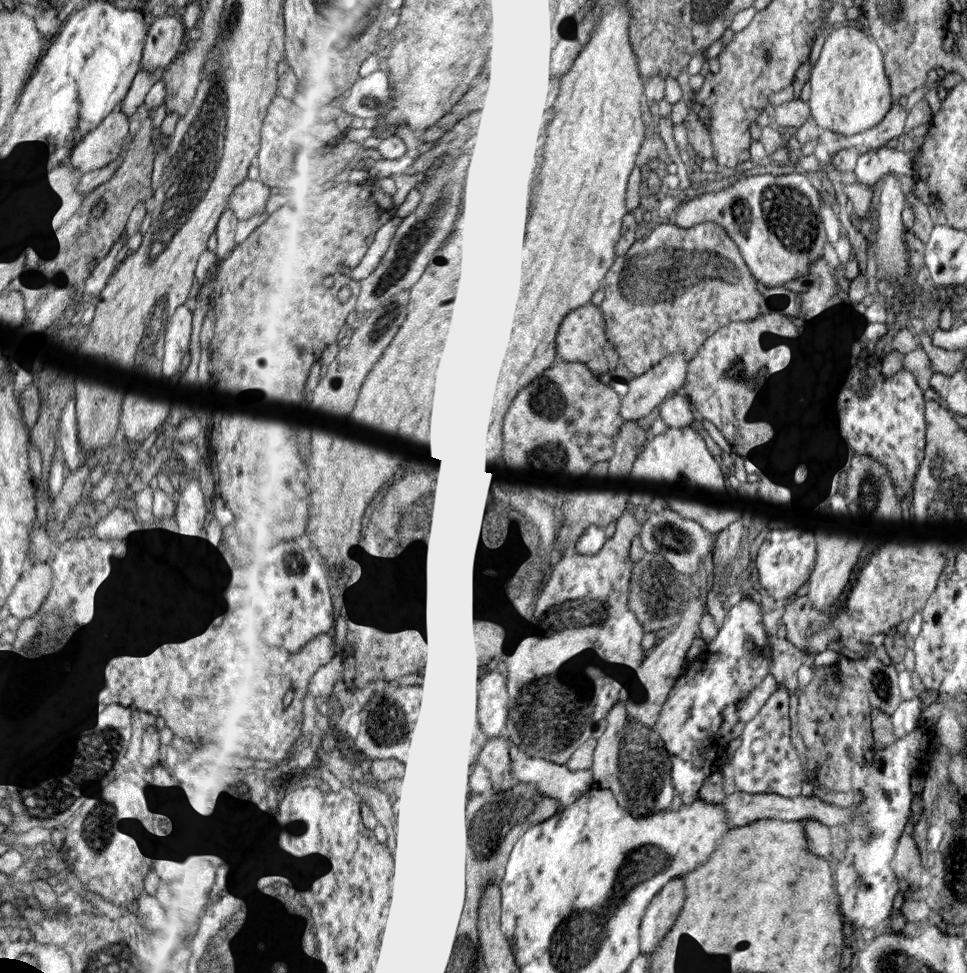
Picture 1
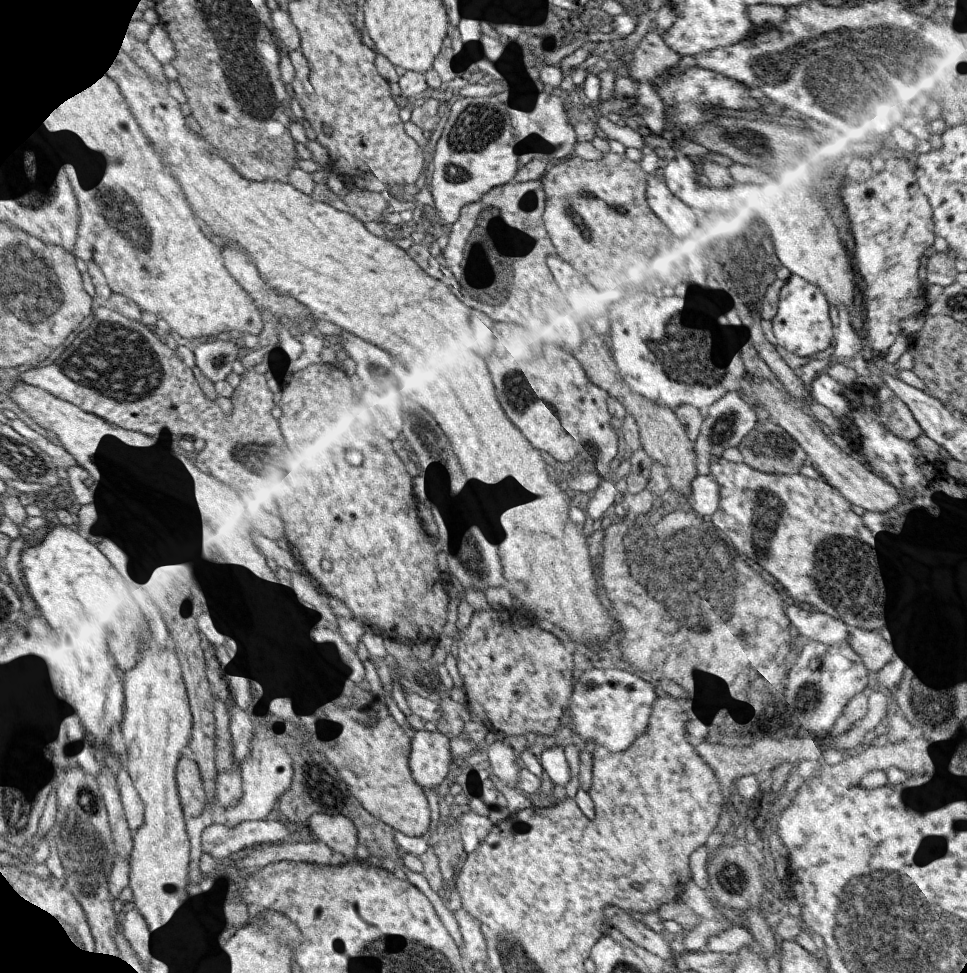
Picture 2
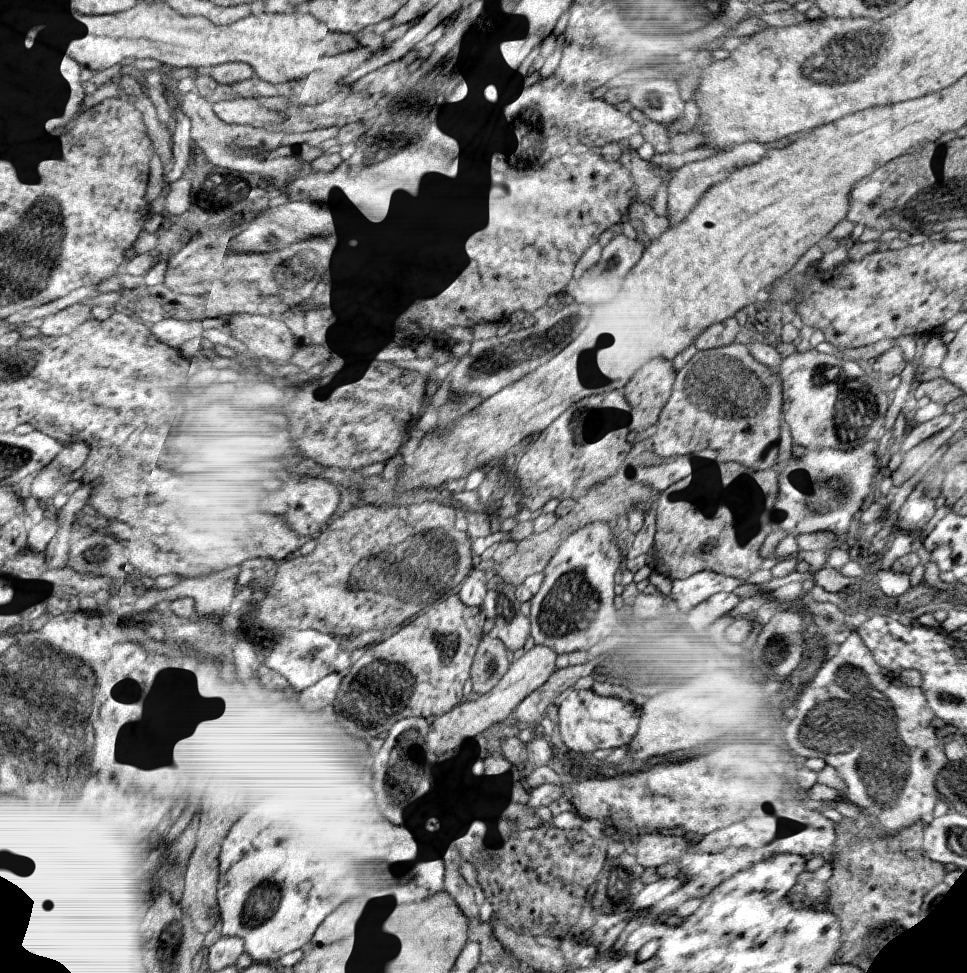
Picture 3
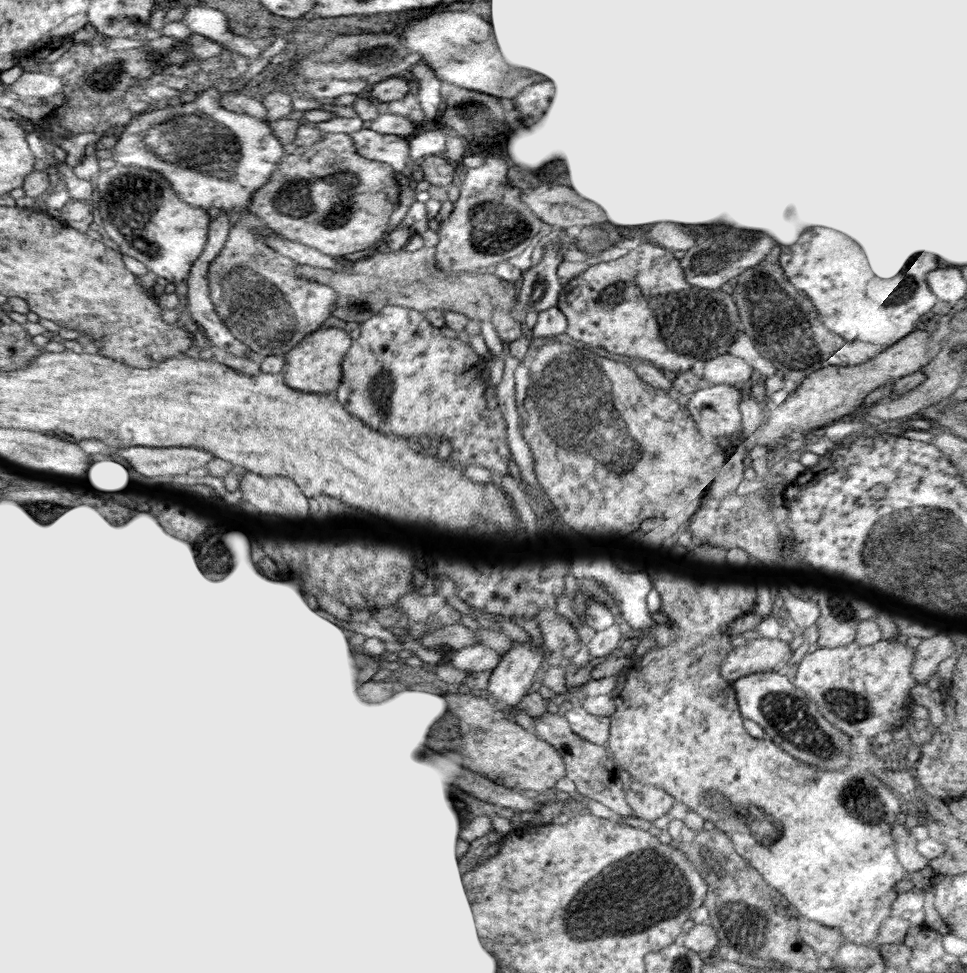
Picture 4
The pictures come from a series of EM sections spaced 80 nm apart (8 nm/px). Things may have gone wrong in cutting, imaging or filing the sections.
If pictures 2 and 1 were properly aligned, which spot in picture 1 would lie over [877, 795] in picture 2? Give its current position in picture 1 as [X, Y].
[362, 833]

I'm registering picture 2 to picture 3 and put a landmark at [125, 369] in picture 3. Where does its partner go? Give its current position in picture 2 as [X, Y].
[516, 871]

